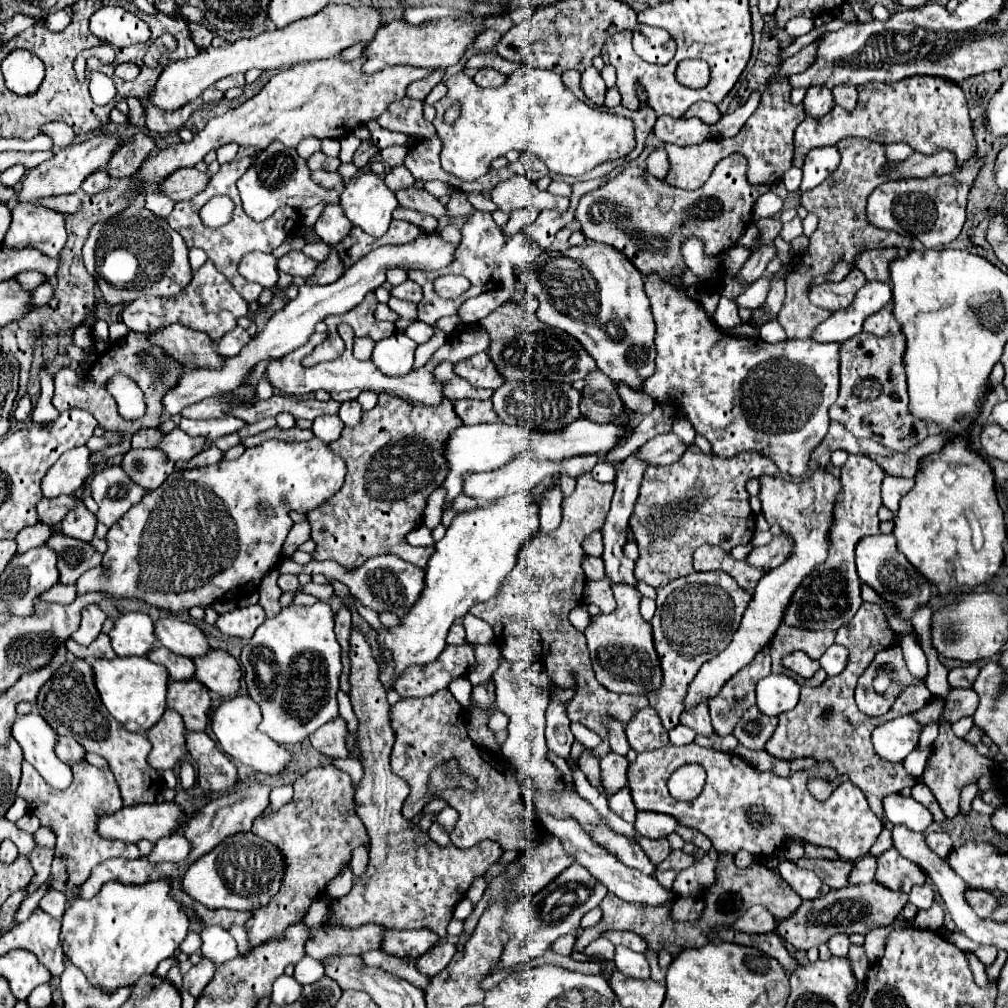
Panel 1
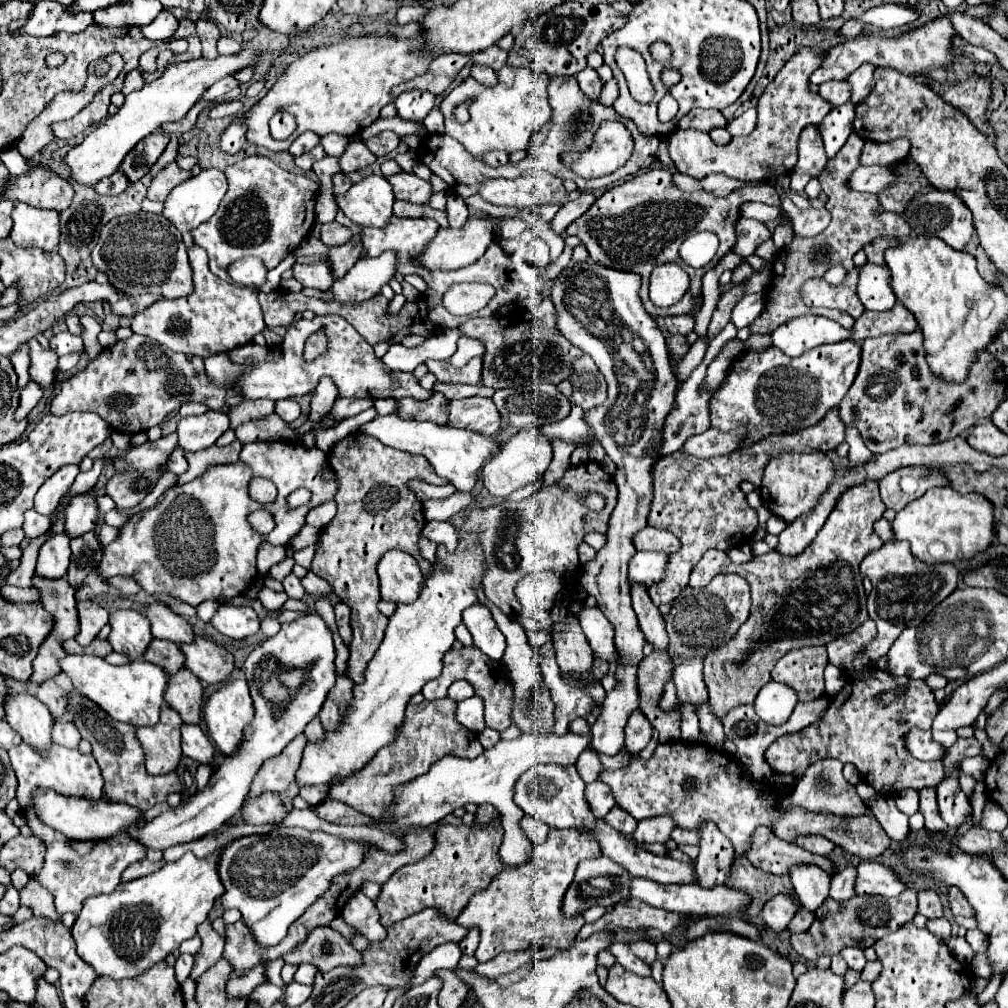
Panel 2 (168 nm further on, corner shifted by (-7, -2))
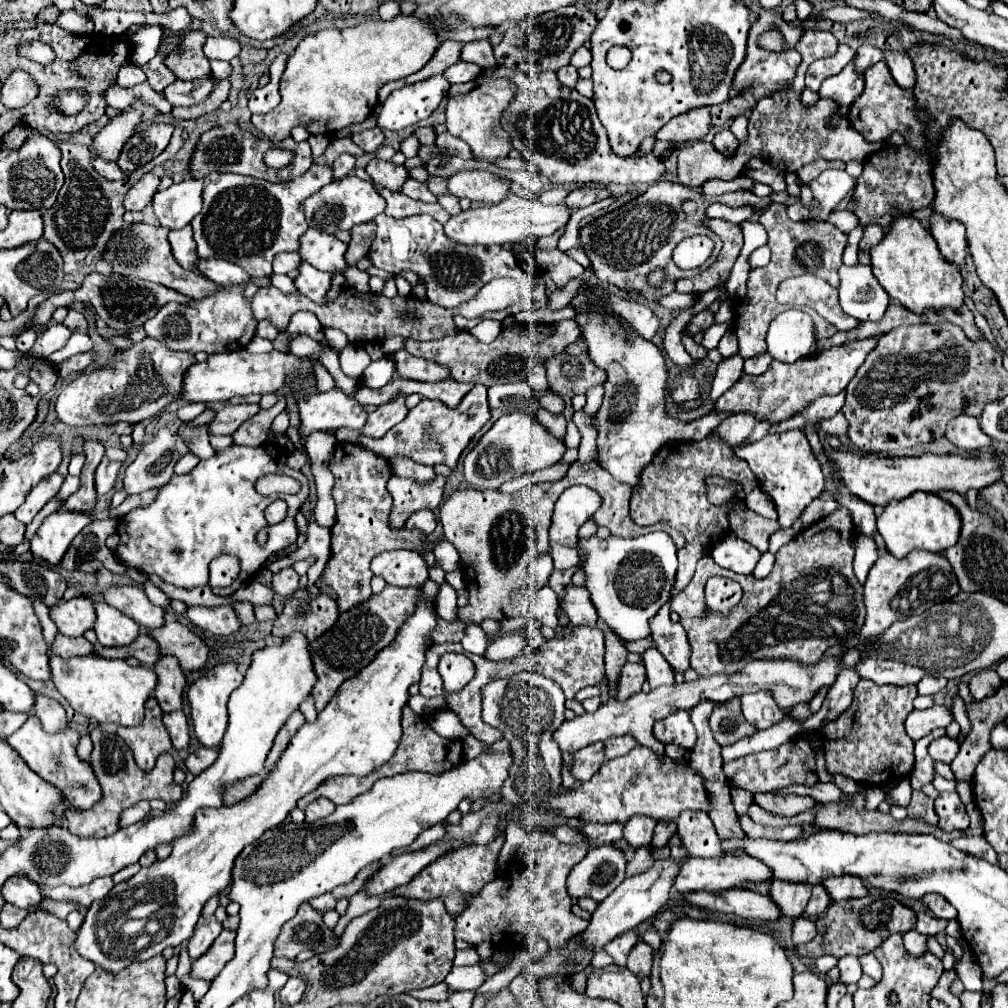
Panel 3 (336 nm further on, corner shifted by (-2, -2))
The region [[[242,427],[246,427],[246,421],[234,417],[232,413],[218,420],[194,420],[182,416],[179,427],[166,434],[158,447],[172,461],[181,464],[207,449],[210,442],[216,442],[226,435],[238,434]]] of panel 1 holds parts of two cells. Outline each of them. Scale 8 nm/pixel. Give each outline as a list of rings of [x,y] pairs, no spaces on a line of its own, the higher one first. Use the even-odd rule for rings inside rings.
[[[232,413],[218,420],[194,420],[182,416],[179,424],[179,429],[188,435],[207,437],[210,442],[216,442],[217,439],[226,435],[238,434],[242,427],[246,427],[246,421],[234,417]]]
[[[176,427],[171,433],[166,434],[164,440],[158,447],[163,449],[167,457],[172,461],[181,464],[195,455],[198,455],[202,450],[207,449],[210,440],[203,436],[188,435],[185,431]]]

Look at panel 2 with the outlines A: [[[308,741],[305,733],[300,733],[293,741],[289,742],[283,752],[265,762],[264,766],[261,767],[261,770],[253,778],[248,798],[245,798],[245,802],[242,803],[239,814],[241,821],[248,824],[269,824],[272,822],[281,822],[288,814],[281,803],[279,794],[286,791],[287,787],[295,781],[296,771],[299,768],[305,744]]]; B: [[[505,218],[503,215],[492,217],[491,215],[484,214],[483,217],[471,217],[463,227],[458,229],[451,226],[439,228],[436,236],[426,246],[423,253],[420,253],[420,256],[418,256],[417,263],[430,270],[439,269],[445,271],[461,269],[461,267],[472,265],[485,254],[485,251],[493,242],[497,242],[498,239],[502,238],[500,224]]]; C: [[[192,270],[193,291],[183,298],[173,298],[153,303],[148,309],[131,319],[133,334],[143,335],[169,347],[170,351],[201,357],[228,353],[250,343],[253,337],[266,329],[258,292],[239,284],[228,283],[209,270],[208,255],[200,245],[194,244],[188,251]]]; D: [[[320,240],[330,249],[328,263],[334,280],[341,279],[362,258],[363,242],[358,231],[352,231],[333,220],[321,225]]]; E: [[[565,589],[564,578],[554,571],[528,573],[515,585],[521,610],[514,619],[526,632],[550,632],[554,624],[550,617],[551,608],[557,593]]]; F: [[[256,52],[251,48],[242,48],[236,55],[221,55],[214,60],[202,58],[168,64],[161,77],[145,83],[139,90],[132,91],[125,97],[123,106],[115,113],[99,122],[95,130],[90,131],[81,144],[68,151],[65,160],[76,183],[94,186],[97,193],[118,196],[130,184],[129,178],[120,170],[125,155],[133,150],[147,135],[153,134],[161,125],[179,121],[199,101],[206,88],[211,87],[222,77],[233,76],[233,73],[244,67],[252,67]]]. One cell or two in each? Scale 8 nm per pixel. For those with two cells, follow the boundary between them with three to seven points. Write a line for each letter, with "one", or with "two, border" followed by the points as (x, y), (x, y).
A: two, border (278, 794), (273, 790), (264, 790), (259, 794), (248, 796)
B: one
C: one
D: two, border (354, 231), (346, 242), (330, 248)
E: one
F: two, border (119, 170), (117, 169), (108, 176), (104, 176), (94, 186)

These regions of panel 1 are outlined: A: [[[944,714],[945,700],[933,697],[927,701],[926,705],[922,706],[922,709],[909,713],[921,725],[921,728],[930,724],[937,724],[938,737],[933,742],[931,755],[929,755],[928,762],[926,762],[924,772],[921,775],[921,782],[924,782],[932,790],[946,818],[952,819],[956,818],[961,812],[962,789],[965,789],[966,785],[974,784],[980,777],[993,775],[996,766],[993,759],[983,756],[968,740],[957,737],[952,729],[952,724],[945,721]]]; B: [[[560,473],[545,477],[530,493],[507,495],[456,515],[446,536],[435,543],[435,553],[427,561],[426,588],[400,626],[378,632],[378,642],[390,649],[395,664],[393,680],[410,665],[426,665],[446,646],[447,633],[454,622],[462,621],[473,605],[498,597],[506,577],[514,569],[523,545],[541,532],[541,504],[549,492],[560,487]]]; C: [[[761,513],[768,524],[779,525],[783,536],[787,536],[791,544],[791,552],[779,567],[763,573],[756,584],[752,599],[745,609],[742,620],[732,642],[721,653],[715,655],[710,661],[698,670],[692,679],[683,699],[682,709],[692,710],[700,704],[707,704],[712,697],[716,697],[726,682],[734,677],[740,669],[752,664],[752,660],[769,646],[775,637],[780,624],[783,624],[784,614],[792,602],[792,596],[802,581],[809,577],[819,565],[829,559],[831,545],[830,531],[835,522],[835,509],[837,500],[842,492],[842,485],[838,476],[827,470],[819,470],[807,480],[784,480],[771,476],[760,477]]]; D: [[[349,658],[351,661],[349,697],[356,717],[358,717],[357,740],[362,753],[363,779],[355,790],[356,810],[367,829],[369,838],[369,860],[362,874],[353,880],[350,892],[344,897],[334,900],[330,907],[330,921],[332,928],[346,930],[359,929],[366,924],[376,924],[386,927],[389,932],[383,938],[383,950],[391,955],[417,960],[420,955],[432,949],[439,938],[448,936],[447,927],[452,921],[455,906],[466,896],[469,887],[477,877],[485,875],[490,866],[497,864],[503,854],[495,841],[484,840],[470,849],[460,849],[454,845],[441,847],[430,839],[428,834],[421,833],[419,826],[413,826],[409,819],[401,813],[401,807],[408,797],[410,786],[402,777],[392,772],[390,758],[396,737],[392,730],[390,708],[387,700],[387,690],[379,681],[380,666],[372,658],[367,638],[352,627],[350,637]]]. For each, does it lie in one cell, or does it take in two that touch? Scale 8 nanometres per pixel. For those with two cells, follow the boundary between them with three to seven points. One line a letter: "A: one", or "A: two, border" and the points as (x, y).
A: one
B: one
C: one
D: two, border (389, 930), (417, 929), (428, 926), (439, 937)

